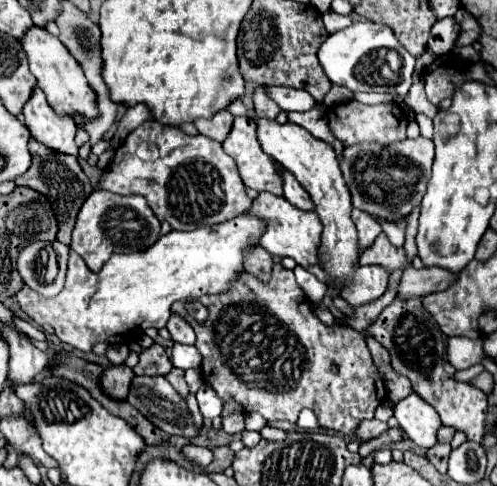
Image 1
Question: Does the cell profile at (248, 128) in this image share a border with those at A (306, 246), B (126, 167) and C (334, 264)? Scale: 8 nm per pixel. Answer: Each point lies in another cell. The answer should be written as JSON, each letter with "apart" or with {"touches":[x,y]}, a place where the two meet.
{"A":{"touches":[270,192]},"B":{"touches":[235,163]},"C":{"touches":[260,143]}}

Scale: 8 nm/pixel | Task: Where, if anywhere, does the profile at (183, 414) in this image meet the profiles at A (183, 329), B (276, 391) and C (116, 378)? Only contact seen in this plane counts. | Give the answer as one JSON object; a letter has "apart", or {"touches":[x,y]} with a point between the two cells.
{"A":"apart","B":"apart","C":{"touches":[129,386]}}

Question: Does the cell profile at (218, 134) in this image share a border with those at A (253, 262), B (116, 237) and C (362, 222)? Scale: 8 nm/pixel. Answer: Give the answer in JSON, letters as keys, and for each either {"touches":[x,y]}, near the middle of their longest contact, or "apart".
{"A":"apart","B":"apart","C":"apart"}

